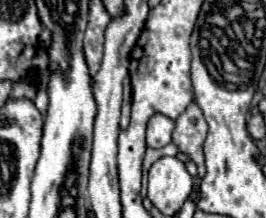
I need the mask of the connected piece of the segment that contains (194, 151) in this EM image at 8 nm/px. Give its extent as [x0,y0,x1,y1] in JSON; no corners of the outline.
[172,101,206,175]

